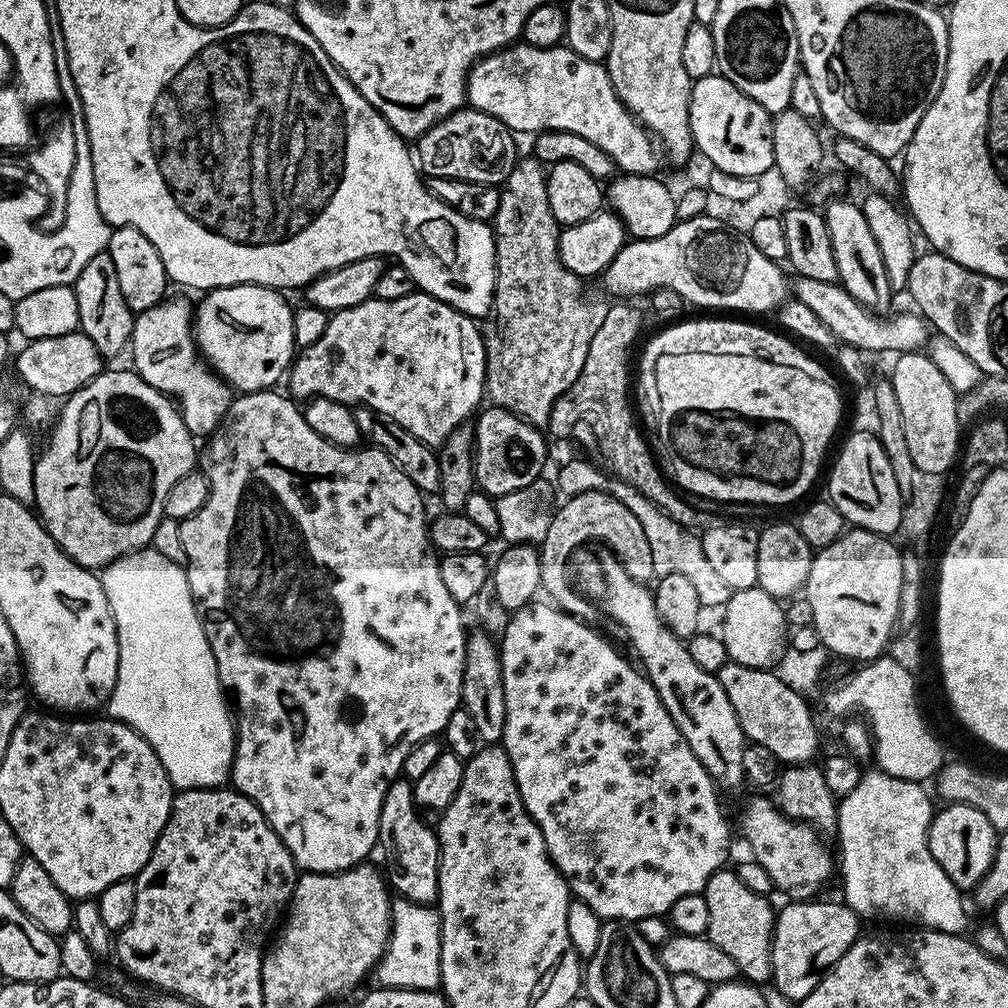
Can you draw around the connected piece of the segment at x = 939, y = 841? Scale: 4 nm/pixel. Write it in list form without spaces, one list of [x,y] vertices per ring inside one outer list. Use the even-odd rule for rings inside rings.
[[[949,803],[933,815],[932,825],[928,827],[928,845],[930,854],[934,854],[934,862],[946,870],[950,882],[961,890],[975,889],[976,883],[990,870],[997,843],[998,830],[990,818],[969,804]]]

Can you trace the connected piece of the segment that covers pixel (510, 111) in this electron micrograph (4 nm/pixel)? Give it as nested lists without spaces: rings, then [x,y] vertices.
[[[517,42],[483,56],[468,72],[466,100],[478,111],[498,118],[516,134],[582,134],[586,142],[594,142],[594,146],[611,156],[613,165],[627,175],[651,176],[660,164],[653,137],[618,98],[607,67],[574,54],[567,46],[539,48]]]

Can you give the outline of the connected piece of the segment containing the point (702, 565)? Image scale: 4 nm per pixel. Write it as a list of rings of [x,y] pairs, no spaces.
[[[572,458],[564,463],[556,474],[556,484],[563,493],[562,496],[569,498],[586,491],[603,491],[614,496],[638,518],[641,526],[643,526],[653,557],[650,568],[651,571],[656,571],[657,577],[666,574],[683,574],[694,585],[700,604],[722,606],[727,602],[734,590],[730,586],[726,586],[724,579],[715,572],[714,565],[704,556],[701,537],[682,527],[680,523],[674,522],[655,503],[646,498],[640,491],[636,491],[631,484],[608,475],[599,467],[597,468],[582,458]]]

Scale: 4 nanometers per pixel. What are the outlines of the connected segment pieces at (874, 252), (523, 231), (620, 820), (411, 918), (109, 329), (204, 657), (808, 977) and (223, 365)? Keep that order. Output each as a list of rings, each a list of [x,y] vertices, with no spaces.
[[[831,199],[823,209],[840,283],[850,295],[865,308],[878,314],[891,311],[892,286],[890,270],[882,262],[882,254],[867,225],[865,214],[859,203]]]
[[[535,158],[517,159],[516,165],[512,168],[512,173],[508,175],[507,180],[502,185],[500,193],[500,205],[498,214],[494,221],[494,231],[496,233],[496,299],[494,301],[494,317],[496,316],[496,333],[486,340],[486,396],[495,407],[505,408],[516,416],[521,416],[523,420],[537,426],[547,425],[548,419],[552,416],[552,408],[556,405],[556,400],[562,394],[578,382],[578,374],[582,374],[582,366],[586,366],[586,354],[590,351],[590,342],[594,334],[598,334],[598,326],[602,326],[605,320],[610,304],[607,299],[599,300],[596,296],[587,296],[584,293],[585,281],[576,276],[566,266],[560,257],[560,229],[554,214],[550,210],[550,202],[546,198],[546,168],[539,160]]]
[[[533,602],[522,606],[517,612],[511,613],[507,617],[508,629],[504,632],[504,637],[499,637],[498,647],[500,649],[500,673],[502,674],[502,682],[504,683],[504,701],[506,702],[506,726],[504,727],[504,738],[502,747],[508,760],[512,763],[512,773],[516,779],[516,785],[520,791],[522,802],[526,806],[526,810],[534,818],[534,822],[538,826],[538,830],[542,830],[542,838],[548,847],[548,857],[556,863],[556,869],[563,874],[564,880],[569,886],[571,895],[575,899],[581,900],[586,906],[590,906],[590,910],[594,910],[594,914],[600,917],[601,921],[606,920],[627,920],[629,922],[641,922],[640,920],[648,920],[651,916],[663,917],[674,906],[674,902],[678,902],[678,898],[682,898],[686,894],[694,894],[695,892],[703,893],[706,882],[710,882],[710,878],[725,867],[724,864],[728,860],[728,847],[731,846],[732,840],[728,837],[728,820],[724,817],[724,812],[720,809],[720,800],[716,797],[718,793],[717,785],[713,784],[710,774],[702,766],[702,762],[698,762],[698,758],[694,754],[694,750],[690,750],[688,739],[678,730],[678,726],[670,718],[670,714],[666,710],[666,706],[662,706],[662,702],[658,698],[658,694],[654,690],[654,686],[648,681],[648,677],[644,675],[639,667],[627,664],[598,633],[592,629],[585,621],[578,620],[574,616],[569,616],[567,612],[561,612],[559,608],[551,603]]]
[[[400,898],[394,904],[394,923],[388,948],[380,959],[379,983],[385,988],[431,988],[438,984],[438,916],[431,907]]]
[[[108,251],[94,254],[94,258],[90,258],[90,262],[86,262],[86,266],[82,266],[82,274],[78,274],[75,285],[76,297],[78,298],[78,318],[80,319],[79,331],[86,334],[86,338],[90,338],[90,342],[94,342],[94,346],[98,346],[101,357],[108,358],[108,356],[116,356],[120,351],[127,349],[132,342],[132,321],[134,313],[130,310],[130,306],[126,306],[126,298],[122,298],[122,289],[118,287],[118,273],[114,271],[114,258],[110,258]]]
[[[149,546],[141,548],[138,552],[126,554],[103,569],[100,576],[100,584],[104,587],[104,593],[110,602],[110,610],[116,623],[116,637],[118,638],[118,678],[116,679],[112,696],[108,699],[106,712],[111,719],[121,720],[126,726],[130,726],[135,730],[154,750],[154,754],[158,754],[158,762],[162,762],[173,789],[219,788],[229,783],[232,774],[232,759],[236,753],[234,716],[230,711],[230,704],[226,699],[224,688],[220,685],[218,666],[214,662],[214,654],[210,650],[210,642],[204,633],[200,616],[196,613],[196,604],[192,600],[192,591],[188,585],[187,571],[181,565],[179,568],[170,557],[163,556],[162,553],[155,552],[154,549],[155,547]]]
[[[813,898],[810,900],[797,900],[788,902],[784,909],[776,912],[776,925],[770,933],[770,951],[772,954],[772,979],[771,983],[788,1000],[799,1002],[805,1000],[818,986],[818,982],[824,977],[824,973],[850,950],[850,946],[862,934],[861,917],[857,916],[853,908],[843,902],[831,904],[828,900]]]
[[[235,284],[229,288],[213,288],[207,293],[208,296],[201,302],[200,308],[195,309],[194,312],[194,335],[196,338],[196,347],[203,359],[206,361],[209,368],[216,373],[220,379],[228,383],[237,393],[243,394],[246,392],[263,392],[276,386],[276,383],[285,379],[286,373],[289,371],[290,365],[297,355],[298,349],[294,342],[294,318],[292,313],[294,311],[293,305],[288,305],[283,300],[281,293],[275,288],[264,288],[261,284]]]

